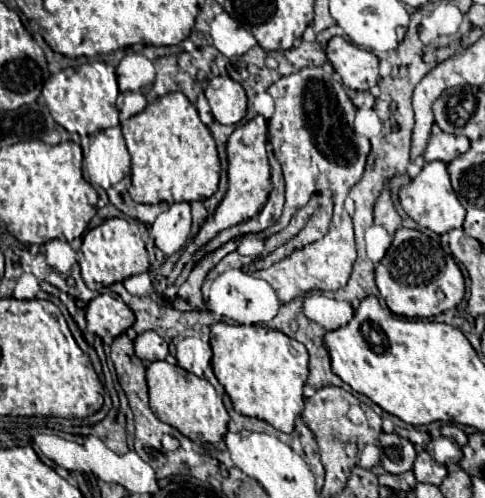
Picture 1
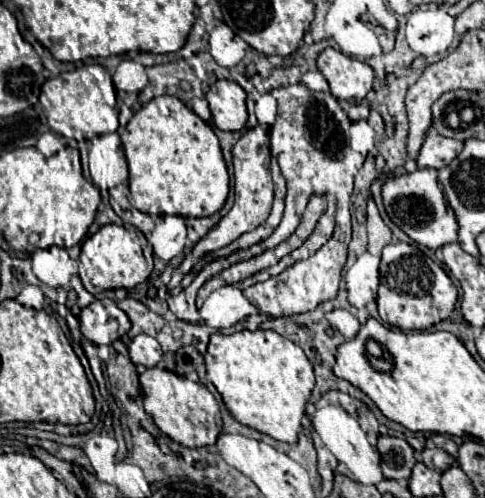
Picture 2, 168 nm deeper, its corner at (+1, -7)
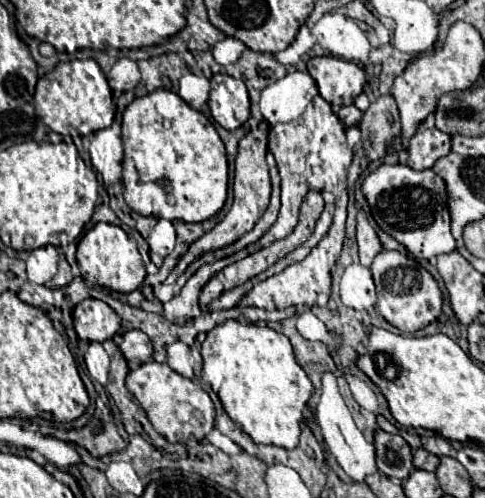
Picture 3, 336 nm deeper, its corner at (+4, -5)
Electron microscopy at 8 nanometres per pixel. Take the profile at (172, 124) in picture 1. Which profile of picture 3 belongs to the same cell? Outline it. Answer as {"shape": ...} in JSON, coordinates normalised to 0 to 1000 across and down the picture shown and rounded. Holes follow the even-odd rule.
{"shape":[[[324,179],[307,191],[274,199],[254,227],[254,396],[262,412],[299,436],[332,436],[348,444],[414,448],[456,424],[468,400],[468,315],[464,291],[439,247],[406,219],[390,215],[365,187]]]}

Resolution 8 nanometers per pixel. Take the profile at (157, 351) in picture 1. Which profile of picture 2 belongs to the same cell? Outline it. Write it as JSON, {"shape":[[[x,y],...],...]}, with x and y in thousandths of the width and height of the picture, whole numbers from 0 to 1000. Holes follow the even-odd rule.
{"shape":[[[285,673],[272,681],[264,693],[268,721],[276,733],[297,733],[297,737],[322,737],[334,725],[334,701],[326,685],[309,673]]]}

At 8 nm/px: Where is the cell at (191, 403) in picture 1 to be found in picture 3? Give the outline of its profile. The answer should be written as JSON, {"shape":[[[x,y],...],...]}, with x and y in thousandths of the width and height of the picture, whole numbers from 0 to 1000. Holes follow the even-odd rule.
{"shape":[[[303,725],[287,733],[278,745],[266,745],[258,773],[299,821],[320,865],[332,869],[344,886],[386,890],[394,878],[419,882],[439,861],[443,817],[435,797],[394,761],[361,749],[344,729]]]}

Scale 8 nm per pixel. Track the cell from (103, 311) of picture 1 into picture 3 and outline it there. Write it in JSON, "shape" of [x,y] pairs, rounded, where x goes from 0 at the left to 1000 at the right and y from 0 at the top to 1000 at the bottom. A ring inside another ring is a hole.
{"shape":[[[175,600],[151,620],[155,665],[171,685],[212,689],[229,681],[245,657],[245,633],[204,600]]]}

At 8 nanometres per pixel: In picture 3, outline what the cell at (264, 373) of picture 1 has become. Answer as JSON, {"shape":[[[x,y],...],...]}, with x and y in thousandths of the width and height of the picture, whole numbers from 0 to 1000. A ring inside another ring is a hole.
{"shape":[[[464,645],[427,669],[419,697],[419,765],[435,773],[468,833],[538,894],[608,902],[625,821],[645,793],[645,769],[608,725],[596,681],[546,649]]]}

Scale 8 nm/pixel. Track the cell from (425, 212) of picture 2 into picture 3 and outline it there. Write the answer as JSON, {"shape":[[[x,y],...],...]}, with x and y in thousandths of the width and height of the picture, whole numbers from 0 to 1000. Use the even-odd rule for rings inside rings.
{"shape":[[[781,331],[765,343],[748,367],[744,384],[765,416],[773,448],[806,472],[814,484],[835,492],[835,500],[860,520],[889,520],[913,508],[938,504],[938,480],[926,460],[926,416],[918,363],[893,347],[893,339],[856,343],[839,331]]]}

